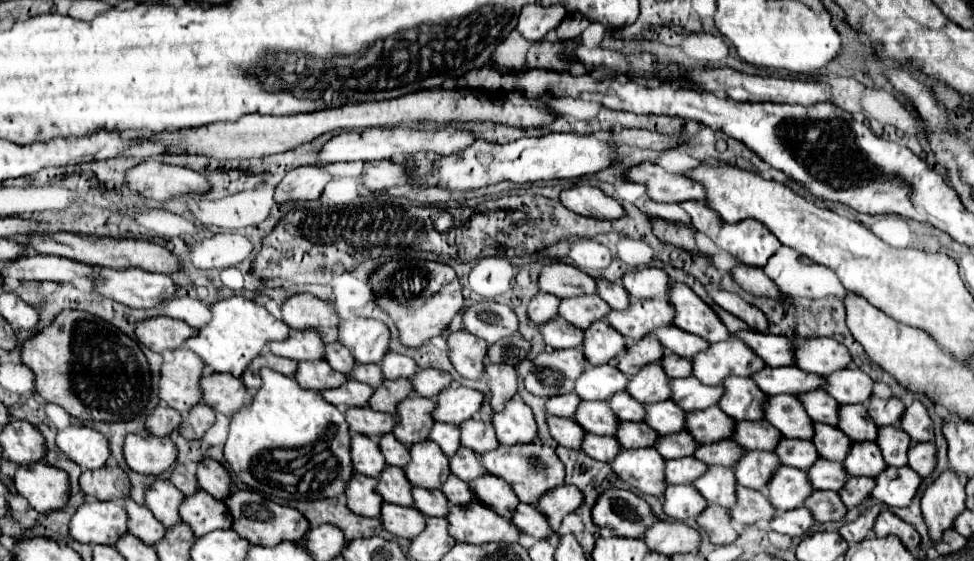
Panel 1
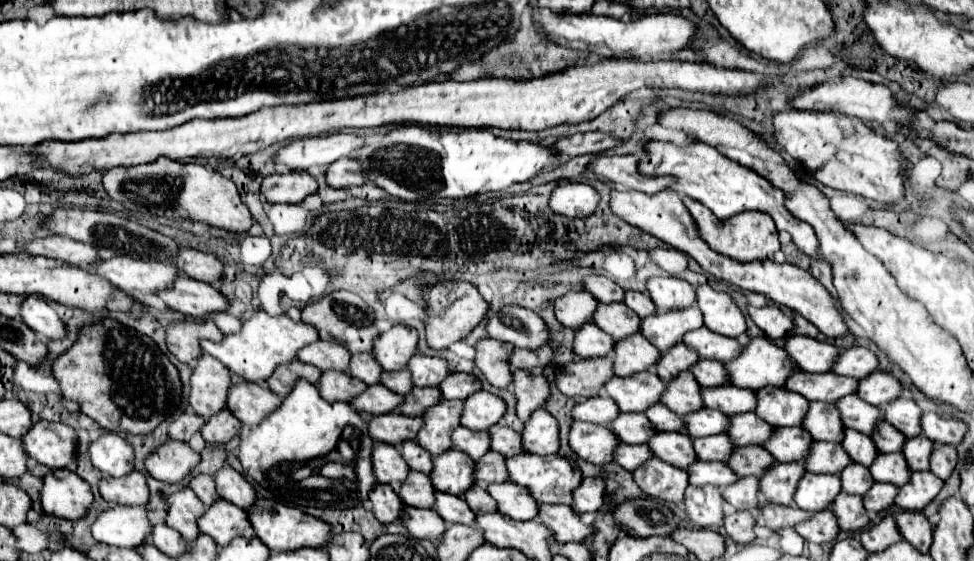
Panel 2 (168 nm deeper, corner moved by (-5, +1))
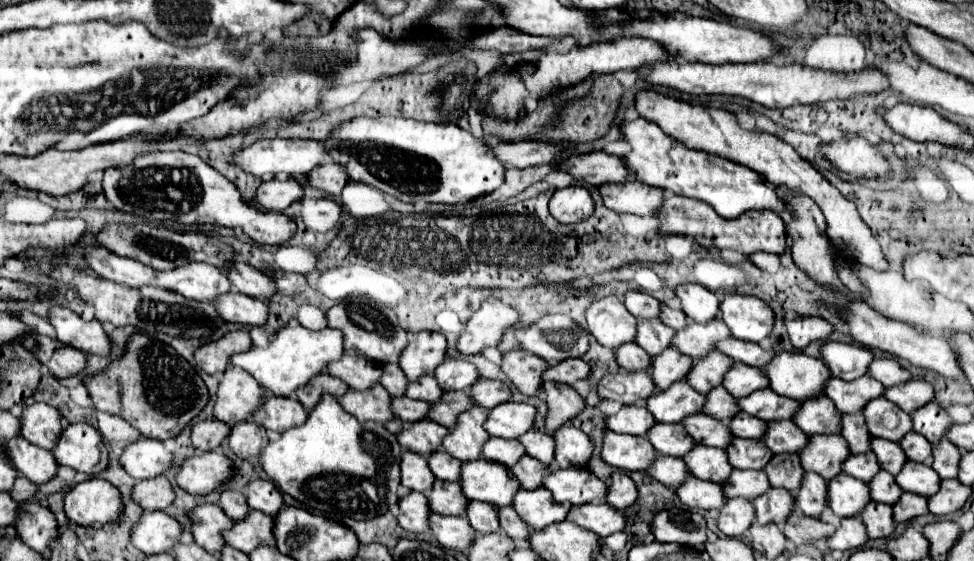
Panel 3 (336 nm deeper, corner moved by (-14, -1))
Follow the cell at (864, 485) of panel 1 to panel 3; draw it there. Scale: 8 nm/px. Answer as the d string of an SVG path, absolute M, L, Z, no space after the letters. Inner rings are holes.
M902 492L902 496L898 498L898 502L892 506L894 510L894 520L896 522L906 522L910 518L928 514L928 506L926 506L926 498L920 494L912 494L912 492Z

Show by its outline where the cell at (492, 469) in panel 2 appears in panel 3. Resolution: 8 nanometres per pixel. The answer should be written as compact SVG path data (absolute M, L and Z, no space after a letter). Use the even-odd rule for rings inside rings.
M522 456L512 468L510 472L514 474L514 478L520 482L522 488L532 490L540 486L540 476L544 474L544 464L540 464L538 460L532 460L530 456Z

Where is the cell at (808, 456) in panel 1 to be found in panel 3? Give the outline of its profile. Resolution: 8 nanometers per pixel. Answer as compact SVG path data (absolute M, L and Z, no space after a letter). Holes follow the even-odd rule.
M872 452L866 454L850 454L844 462L842 462L842 472L868 482L872 480L872 476L880 470L880 466L876 464L876 456L872 456Z

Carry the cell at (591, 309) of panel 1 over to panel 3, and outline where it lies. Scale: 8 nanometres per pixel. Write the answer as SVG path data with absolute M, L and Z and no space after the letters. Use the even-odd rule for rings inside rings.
M658 318L638 320L638 326L636 326L636 344L642 346L650 356L656 356L666 346L670 346L672 336L674 336L674 330L664 326Z

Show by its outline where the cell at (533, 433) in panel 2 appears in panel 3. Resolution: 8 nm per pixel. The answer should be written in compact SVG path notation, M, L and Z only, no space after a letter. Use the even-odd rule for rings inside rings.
M570 422L562 424L554 434L554 466L558 468L570 468L570 466L586 466L590 454L592 454L592 442L584 432L574 428Z

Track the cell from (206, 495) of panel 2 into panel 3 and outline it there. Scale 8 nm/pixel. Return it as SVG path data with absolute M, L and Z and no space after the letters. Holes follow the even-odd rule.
M224 490L220 494L218 506L224 510L226 516L232 516L232 520L242 520L250 510L244 500L244 494L238 490Z

